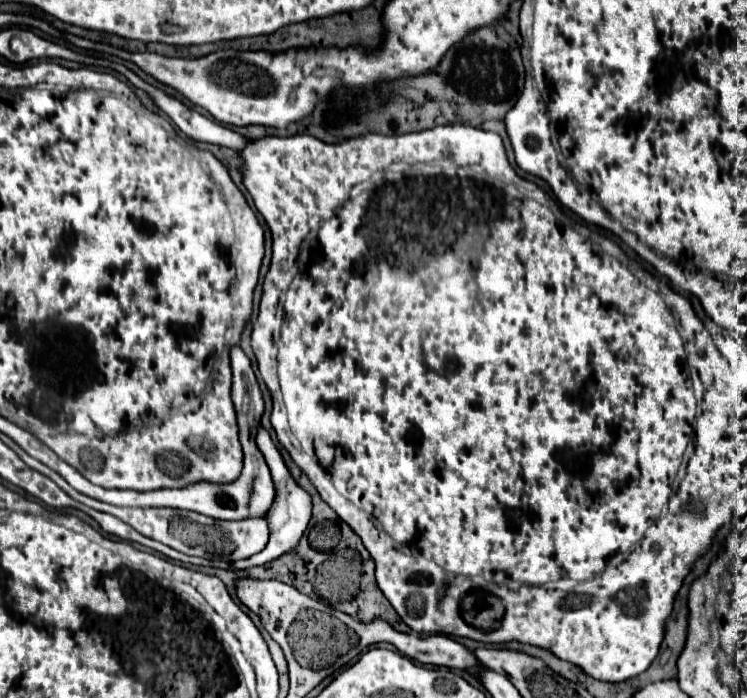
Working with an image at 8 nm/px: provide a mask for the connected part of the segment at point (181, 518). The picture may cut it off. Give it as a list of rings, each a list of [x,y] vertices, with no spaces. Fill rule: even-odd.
[[[83,494],[79,498],[79,502],[89,506],[89,508],[117,516],[119,520],[133,526],[137,532],[145,534],[147,538],[159,540],[159,542],[163,542],[163,544],[167,544],[167,546],[171,546],[183,554],[199,556],[199,558],[219,556],[227,562],[237,562],[237,560],[243,560],[243,558],[249,558],[257,552],[261,552],[267,544],[267,538],[269,538],[265,518],[249,518],[249,520],[239,520],[239,522],[219,522],[215,518],[209,518],[209,516],[203,516],[197,512],[173,510],[173,508],[119,508],[119,506],[111,506],[111,504],[103,504],[99,500],[87,498]]]

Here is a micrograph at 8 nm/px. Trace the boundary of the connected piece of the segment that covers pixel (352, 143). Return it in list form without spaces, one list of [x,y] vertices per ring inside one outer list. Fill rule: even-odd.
[[[449,124],[449,126],[455,126],[455,130],[453,130],[453,128],[443,128],[443,126],[435,126],[435,128],[431,128],[431,130],[423,130],[423,132],[413,132],[413,134],[403,134],[403,136],[383,136],[383,134],[365,134],[365,136],[359,136],[359,138],[351,138],[351,140],[345,140],[345,142],[339,142],[339,144],[327,144],[327,142],[321,142],[321,140],[317,140],[317,138],[313,138],[313,136],[307,136],[307,134],[297,134],[297,136],[289,136],[289,138],[277,138],[277,136],[265,136],[265,138],[261,138],[261,140],[255,140],[255,142],[249,142],[249,144],[247,144],[247,148],[245,148],[245,150],[243,150],[243,152],[241,152],[241,158],[243,158],[243,162],[245,162],[245,172],[243,172],[243,184],[245,184],[245,188],[247,188],[247,190],[249,190],[249,194],[251,194],[251,198],[253,198],[253,202],[255,202],[255,208],[257,208],[257,210],[259,210],[259,212],[261,212],[261,214],[263,214],[263,218],[265,218],[265,222],[267,222],[267,224],[269,224],[269,228],[271,228],[271,234],[273,234],[273,262],[271,262],[271,268],[269,268],[269,272],[267,272],[267,276],[265,276],[265,284],[263,284],[263,298],[261,298],[261,306],[259,306],[259,316],[257,316],[257,320],[255,320],[255,322],[253,322],[253,332],[251,332],[251,346],[253,346],[253,352],[255,352],[255,356],[257,356],[257,366],[259,366],[259,372],[261,372],[261,376],[263,376],[263,380],[265,380],[265,384],[267,384],[267,386],[269,386],[269,390],[271,390],[271,394],[273,394],[273,412],[271,412],[271,424],[273,424],[273,428],[275,428],[275,432],[277,432],[277,440],[279,440],[279,442],[281,442],[281,446],[285,446],[285,448],[287,448],[287,450],[289,450],[289,454],[291,454],[291,458],[293,458],[293,460],[295,460],[295,464],[297,464],[297,466],[299,466],[299,468],[301,468],[301,470],[303,470],[303,472],[305,472],[305,474],[307,474],[307,476],[309,476],[309,480],[311,480],[311,482],[313,482],[313,484],[315,484],[315,488],[317,488],[317,492],[319,492],[319,494],[321,494],[321,498],[323,498],[323,500],[325,500],[325,502],[327,502],[327,504],[329,504],[329,506],[331,506],[331,508],[333,508],[333,510],[335,510],[335,512],[337,512],[337,516],[339,516],[339,518],[343,518],[343,522],[347,522],[347,524],[349,524],[349,526],[351,526],[351,528],[353,528],[353,530],[355,530],[355,532],[357,532],[357,534],[359,534],[359,536],[361,536],[361,540],[363,540],[363,544],[365,544],[365,548],[367,548],[367,550],[369,550],[369,554],[371,554],[371,558],[373,558],[373,560],[375,560],[375,576],[377,576],[377,584],[379,584],[379,588],[381,588],[381,590],[383,590],[383,594],[385,594],[385,598],[387,598],[387,600],[389,600],[389,602],[391,602],[391,606],[393,606],[393,608],[395,608],[395,610],[397,610],[397,614],[399,614],[399,616],[401,616],[401,620],[403,620],[403,622],[405,622],[405,624],[407,624],[407,626],[409,626],[409,628],[411,628],[411,630],[415,630],[415,632],[419,632],[419,634],[445,634],[445,636],[465,636],[465,638],[471,638],[471,640],[477,640],[477,642],[485,642],[485,644],[501,644],[501,642],[511,642],[511,640],[517,640],[517,642],[521,642],[521,644],[533,644],[533,646],[541,646],[541,648],[545,648],[545,650],[551,650],[551,652],[553,652],[553,654],[555,654],[555,656],[559,656],[559,658],[561,658],[561,660],[567,660],[567,662],[571,662],[571,664],[577,664],[577,666],[581,666],[581,668],[583,668],[583,670],[585,670],[585,672],[587,672],[587,674],[589,674],[589,676],[593,676],[593,678],[597,678],[597,680],[603,680],[603,682],[623,682],[623,680],[629,680],[629,678],[635,678],[635,676],[639,676],[639,674],[643,674],[643,672],[645,672],[645,670],[647,670],[647,668],[649,668],[649,666],[651,666],[651,662],[653,662],[653,658],[655,658],[655,656],[657,656],[657,654],[659,654],[659,648],[661,648],[661,642],[663,642],[663,638],[665,638],[665,628],[667,628],[667,618],[669,618],[669,616],[671,616],[671,610],[673,610],[673,602],[675,602],[675,594],[677,594],[677,592],[679,592],[679,588],[681,588],[681,582],[683,582],[683,580],[685,580],[685,576],[687,576],[687,574],[689,574],[689,572],[691,572],[691,570],[693,570],[693,566],[695,566],[695,562],[697,562],[697,558],[701,558],[701,556],[705,556],[705,554],[707,554],[707,552],[709,552],[709,548],[711,548],[711,546],[713,546],[713,542],[715,542],[715,536],[717,536],[717,530],[719,530],[719,528],[721,528],[721,524],[723,524],[723,502],[719,502],[719,506],[715,506],[715,514],[711,514],[711,506],[707,506],[707,502],[711,502],[711,498],[703,498],[703,494],[699,494],[699,490],[695,490],[695,482],[683,482],[683,486],[681,486],[681,488],[679,488],[679,516],[669,516],[669,514],[667,514],[667,516],[663,516],[663,518],[659,518],[659,520],[657,520],[657,522],[651,522],[651,526],[649,526],[649,520],[655,520],[655,518],[657,518],[657,516],[659,516],[659,514],[661,514],[661,508],[663,508],[663,506],[665,506],[665,504],[667,504],[667,500],[669,500],[669,494],[671,494],[671,484],[673,484],[673,478],[675,478],[675,474],[677,474],[677,470],[679,470],[679,466],[681,466],[681,458],[683,458],[683,452],[685,452],[685,448],[687,448],[687,436],[689,436],[689,432],[691,432],[691,422],[693,422],[693,418],[695,418],[695,406],[697,406],[697,404],[695,404],[695,396],[693,396],[693,384],[691,384],[691,378],[689,378],[689,370],[687,370],[687,362],[685,362],[685,350],[683,350],[683,340],[681,340],[681,338],[679,338],[679,332],[677,332],[677,328],[675,328],[675,320],[677,320],[677,322],[679,322],[679,326],[683,326],[683,330],[687,330],[687,334],[691,334],[691,338],[699,338],[699,334],[703,334],[703,338],[707,338],[707,334],[709,334],[709,332],[707,332],[707,330],[705,330],[705,326],[703,326],[703,324],[701,324],[701,326],[695,326],[695,318],[697,318],[697,316],[695,316],[695,312],[693,312],[693,308],[691,308],[691,304],[689,304],[689,302],[687,302],[687,300],[683,300],[683,298],[681,298],[681,296],[677,296],[677,294],[675,294],[675,292],[673,292],[673,290],[671,290],[671,292],[669,292],[669,288],[667,288],[667,286],[661,286],[661,288],[659,288],[659,292],[661,292],[661,298],[663,298],[663,300],[665,300],[665,302],[667,302],[667,304],[665,304],[665,302],[663,302],[663,300],[661,300],[661,298],[659,298],[659,294],[657,294],[657,292],[653,292],[653,290],[651,290],[651,288],[647,288],[647,286],[645,286],[645,284],[643,284],[643,282],[639,282],[639,280],[637,280],[637,278],[635,278],[635,276],[633,276],[633,274],[631,274],[631,272],[629,272],[629,270],[627,270],[627,266],[623,266],[623,264],[621,264],[621,262],[619,262],[619,260],[617,260],[617,258],[613,258],[613,256],[609,256],[609,254],[605,254],[605,252],[603,252],[603,250],[601,250],[601,246],[597,246],[597,244],[593,244],[593,242],[591,242],[591,240],[589,240],[589,238],[585,238],[585,236],[581,236],[581,234],[579,234],[579,232],[575,232],[575,230],[573,230],[573,228],[563,228],[563,226],[559,226],[559,224],[557,224],[557,218],[555,218],[555,214],[553,214],[553,212],[551,212],[551,210],[549,210],[549,206],[543,206],[543,204],[539,204],[539,202],[535,202],[535,200],[531,200],[531,194],[535,194],[535,190],[541,190],[541,188],[539,188],[539,186],[535,186],[535,184],[533,184],[533,182],[527,182],[527,180],[523,180],[523,178],[521,178],[521,176],[517,176],[517,172],[515,172],[515,170],[513,170],[513,166],[511,166],[511,164],[509,164],[509,160],[507,160],[507,154],[505,154],[505,146],[503,146],[503,142],[501,142],[501,136],[499,136],[499,134],[495,134],[495,132],[485,132],[485,130],[481,130],[481,128],[473,128],[473,126],[467,126],[467,124]],[[445,158],[449,158],[449,160],[453,160],[453,162],[455,162],[455,164],[459,164],[459,166],[471,166],[471,168],[475,168],[475,170],[477,170],[477,168],[481,168],[481,170],[485,170],[485,172],[487,172],[487,174],[489,174],[489,176],[495,176],[495,178],[489,178],[489,176],[487,176],[487,180],[495,180],[495,182],[501,182],[501,184],[505,184],[505,188],[507,188],[507,192],[509,192],[509,194],[515,194],[515,192],[519,192],[519,194],[521,194],[521,196],[525,196],[525,198],[511,198],[511,196],[509,196],[509,194],[507,194],[507,192],[505,192],[505,190],[503,190],[503,186],[491,186],[491,184],[487,184],[487,182],[485,182],[485,180],[483,180],[483,178],[477,178],[477,176],[471,176],[471,174],[469,174],[469,172],[467,172],[467,170],[465,170],[465,168],[459,168],[459,166],[457,166],[457,168],[453,168],[453,170],[451,170],[451,168],[445,168],[445,166],[433,166],[433,164],[429,164],[429,166],[423,166],[423,168],[421,168],[421,176],[419,176],[419,170],[417,170],[417,168],[415,168],[415,166],[405,166],[405,170],[403,170],[403,168],[393,168],[393,170],[387,170],[387,172],[381,172],[381,174],[379,174],[379,176],[381,176],[381,178],[379,178],[379,182],[377,182],[377,190],[375,190],[375,176],[373,176],[373,178],[371,178],[371,180],[367,180],[367,178],[369,178],[369,176],[371,176],[371,174],[373,174],[373,172],[377,172],[377,170],[383,170],[383,168],[387,168],[387,166],[391,166],[391,164],[393,164],[393,162],[407,162],[407,164],[417,164],[417,162],[431,162],[431,160],[445,160]],[[373,516],[375,516],[375,520],[377,520],[377,522],[379,522],[379,526],[373,526]],[[633,544],[635,544],[635,550],[633,550],[633,554],[627,554],[627,550],[629,550],[629,548],[631,548],[631,546],[633,546]],[[563,578],[573,578],[573,580],[581,580],[581,582],[583,582],[583,584],[579,584],[579,586],[577,586],[577,588],[575,588],[575,590],[573,590],[573,592],[567,592],[567,594],[569,594],[569,598],[567,598],[567,594],[565,594],[565,598],[563,598],[563,590],[545,590],[545,588],[543,588],[543,584],[545,584],[545,582],[551,582],[551,580],[563,580]]]

